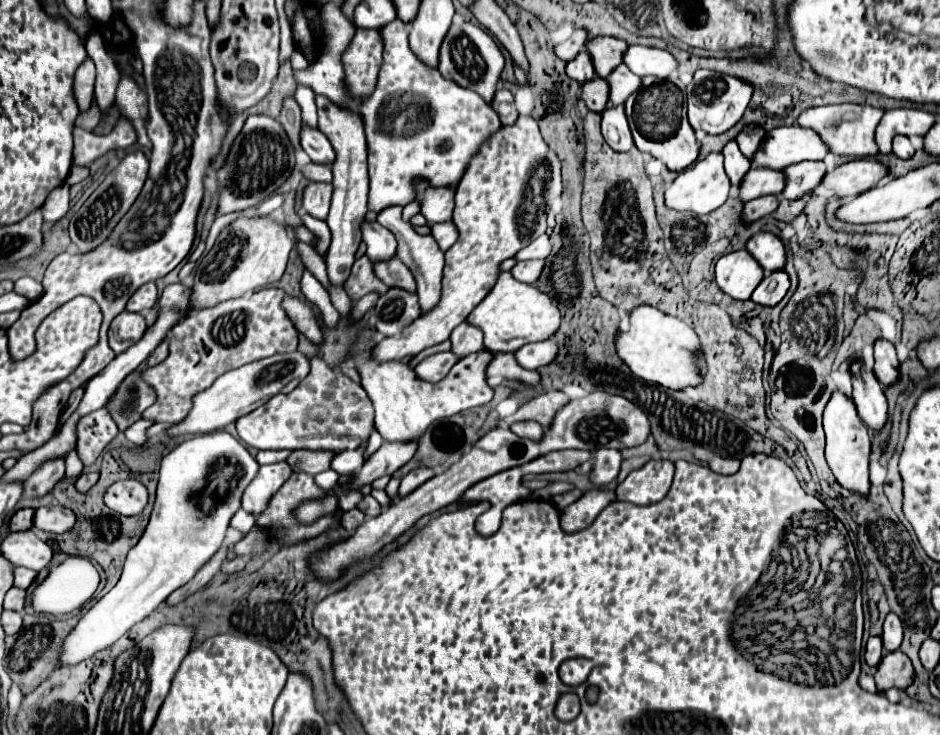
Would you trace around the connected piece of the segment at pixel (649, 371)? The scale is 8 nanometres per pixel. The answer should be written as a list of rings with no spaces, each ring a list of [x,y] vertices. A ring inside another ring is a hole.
[[[638,305],[628,313],[630,327],[626,331],[618,329],[614,337],[614,347],[618,357],[632,369],[632,373],[648,383],[658,383],[668,389],[684,389],[688,385],[698,385],[702,381],[700,369],[696,367],[696,355],[700,351],[698,337],[684,321],[662,313],[652,305]]]

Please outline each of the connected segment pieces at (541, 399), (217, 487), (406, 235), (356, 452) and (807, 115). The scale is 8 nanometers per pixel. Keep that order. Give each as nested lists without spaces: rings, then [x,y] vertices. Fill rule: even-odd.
[[[550,391],[550,393],[534,397],[532,401],[528,401],[526,405],[522,405],[514,415],[506,417],[504,421],[508,425],[518,423],[518,421],[536,421],[544,429],[548,429],[552,425],[552,421],[554,421],[556,411],[560,411],[568,401],[570,401],[570,397],[566,393],[562,393],[562,391]]]
[[[226,431],[186,439],[172,449],[162,459],[156,503],[148,527],[138,545],[130,549],[120,581],[88,609],[62,641],[56,667],[78,665],[98,651],[112,647],[136,623],[164,603],[172,591],[186,585],[220,549],[230,519],[240,509],[242,493],[258,475],[258,469],[260,463]],[[204,489],[208,489],[210,495],[204,495]]]
[[[390,205],[390,207],[382,209],[378,213],[376,221],[396,235],[396,241],[400,243],[398,259],[412,271],[412,275],[414,275],[414,279],[418,283],[418,291],[416,293],[418,293],[418,301],[420,301],[420,311],[422,311],[422,315],[430,313],[438,305],[438,301],[440,301],[440,287],[442,287],[440,279],[442,279],[442,267],[444,267],[444,253],[436,245],[436,239],[432,235],[418,235],[412,229],[410,223],[404,223],[400,205]]]
[[[364,441],[358,449],[344,449],[332,459],[332,469],[338,473],[354,473],[364,465],[364,451],[368,441]]]
[[[844,103],[844,105],[826,105],[826,107],[812,107],[806,109],[804,113],[798,115],[796,123],[800,127],[814,129],[824,145],[828,147],[828,153],[832,155],[848,155],[848,157],[870,157],[876,155],[876,143],[874,143],[874,129],[880,123],[884,111],[874,109],[870,105],[854,105],[854,103]]]

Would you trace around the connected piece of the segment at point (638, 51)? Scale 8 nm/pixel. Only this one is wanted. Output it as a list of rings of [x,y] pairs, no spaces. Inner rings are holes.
[[[630,45],[624,53],[624,63],[632,69],[632,73],[640,77],[656,77],[666,81],[672,71],[678,69],[678,61],[672,53],[646,45]]]

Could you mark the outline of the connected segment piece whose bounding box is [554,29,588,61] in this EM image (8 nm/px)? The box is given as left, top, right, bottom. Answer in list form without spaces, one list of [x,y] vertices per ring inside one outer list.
[[[578,29],[578,31],[574,31],[574,35],[570,39],[566,39],[560,45],[556,45],[554,51],[556,51],[556,55],[560,59],[570,61],[572,57],[576,57],[586,47],[586,41],[588,41],[588,31],[586,29]]]

